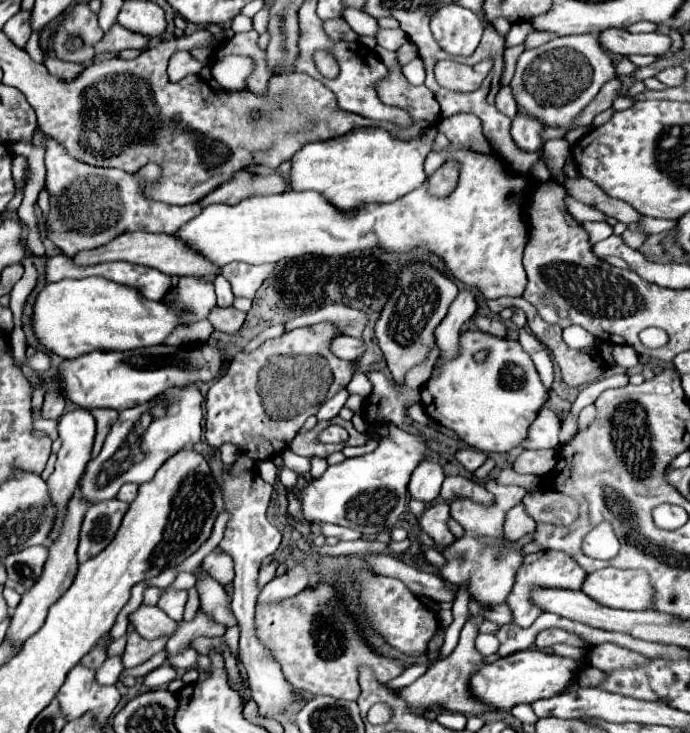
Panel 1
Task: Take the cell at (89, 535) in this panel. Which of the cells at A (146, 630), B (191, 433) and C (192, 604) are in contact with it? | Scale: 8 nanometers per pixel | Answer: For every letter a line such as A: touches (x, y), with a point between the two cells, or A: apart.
A: apart
B: touches (103, 500)
C: apart

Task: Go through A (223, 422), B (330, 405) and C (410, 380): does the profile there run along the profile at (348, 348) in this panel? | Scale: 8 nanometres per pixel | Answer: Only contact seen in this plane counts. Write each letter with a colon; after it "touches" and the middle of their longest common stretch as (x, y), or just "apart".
A: touches (336, 355)
B: apart
C: apart

